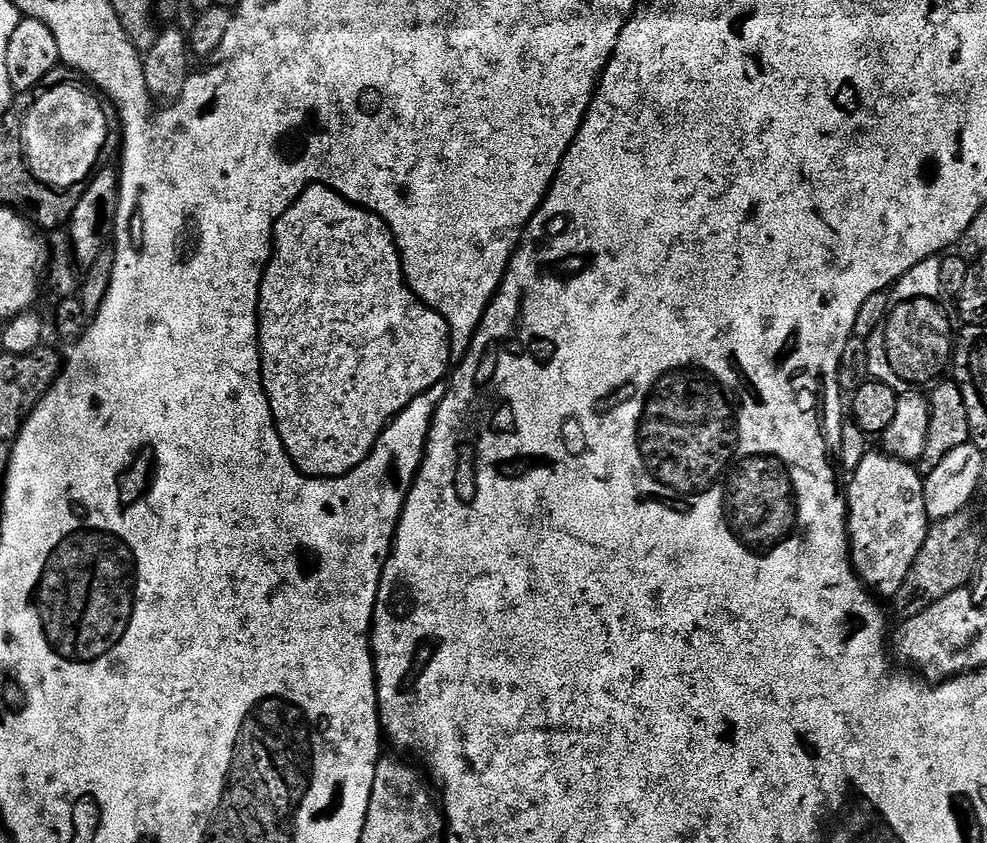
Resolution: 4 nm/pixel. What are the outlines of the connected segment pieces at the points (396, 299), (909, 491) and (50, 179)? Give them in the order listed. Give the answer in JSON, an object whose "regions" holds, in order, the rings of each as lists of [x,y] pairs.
{"regions":[[[[311,184],[278,218],[272,245],[272,258],[264,269],[263,280],[260,281],[258,319],[260,321],[260,373],[264,379],[270,410],[276,420],[276,429],[282,438],[284,449],[303,476],[331,478],[354,471],[370,455],[372,447],[376,445],[376,439],[395,417],[392,415],[402,411],[415,396],[420,396],[427,388],[434,387],[440,379],[443,381],[449,375],[450,365],[453,363],[454,345],[452,334],[448,330],[448,322],[442,314],[423,304],[408,287],[408,281],[404,279],[404,267],[400,265],[396,238],[392,235],[391,228],[375,212],[370,212],[367,208],[359,208],[357,204],[344,200],[333,188],[328,188],[325,184]]],[[[892,454],[872,455],[865,455],[856,465],[852,481],[846,484],[848,543],[850,559],[859,569],[860,579],[884,597],[903,589],[914,558],[918,558],[918,550],[926,542],[930,521],[924,505],[921,473],[916,473],[909,461]]],[[[70,84],[54,86],[35,100],[20,128],[27,171],[50,188],[75,189],[95,171],[107,134],[106,114],[92,95]]]]}

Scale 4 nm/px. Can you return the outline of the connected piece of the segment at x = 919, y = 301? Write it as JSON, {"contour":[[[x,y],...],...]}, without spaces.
{"contour":[[[912,296],[901,304],[893,303],[888,309],[888,315],[882,323],[873,330],[871,336],[867,337],[868,344],[868,372],[873,381],[881,384],[899,386],[904,390],[912,390],[916,384],[928,384],[939,381],[944,371],[949,371],[950,363],[954,358],[954,328],[948,321],[946,313],[940,309],[940,304],[932,296]]]}

